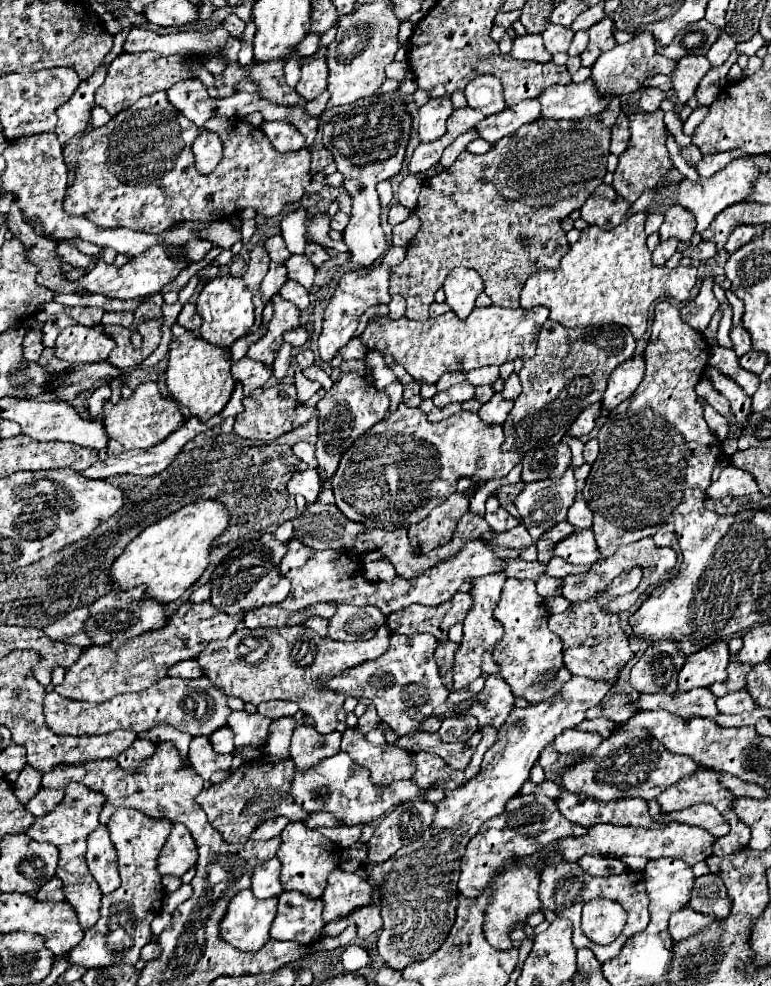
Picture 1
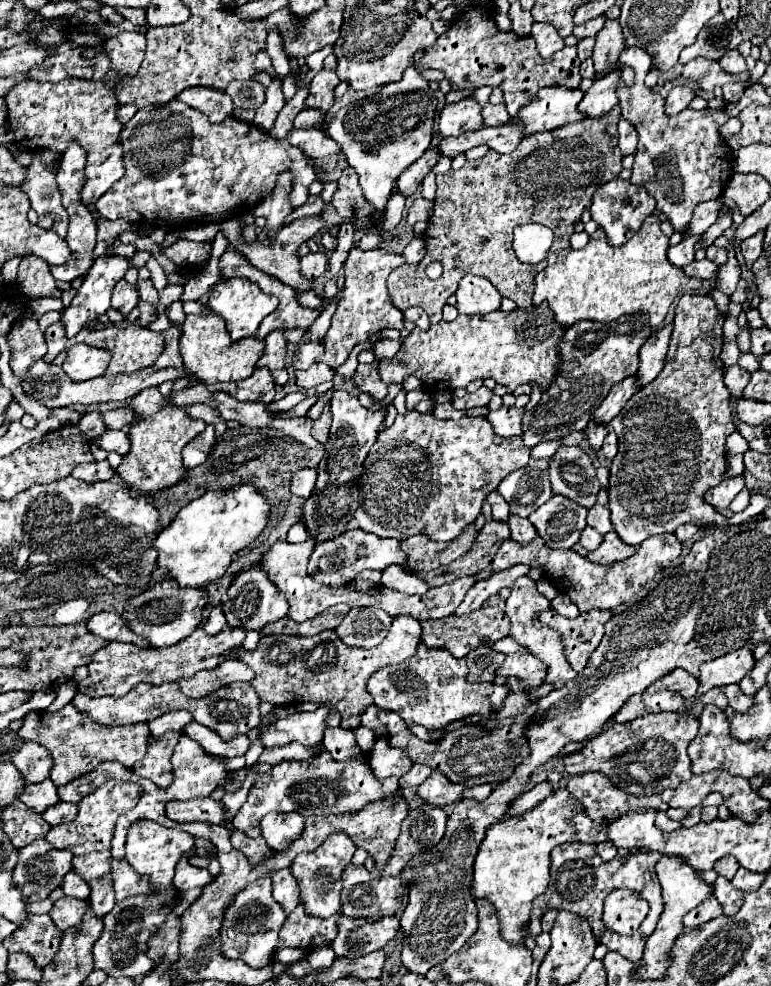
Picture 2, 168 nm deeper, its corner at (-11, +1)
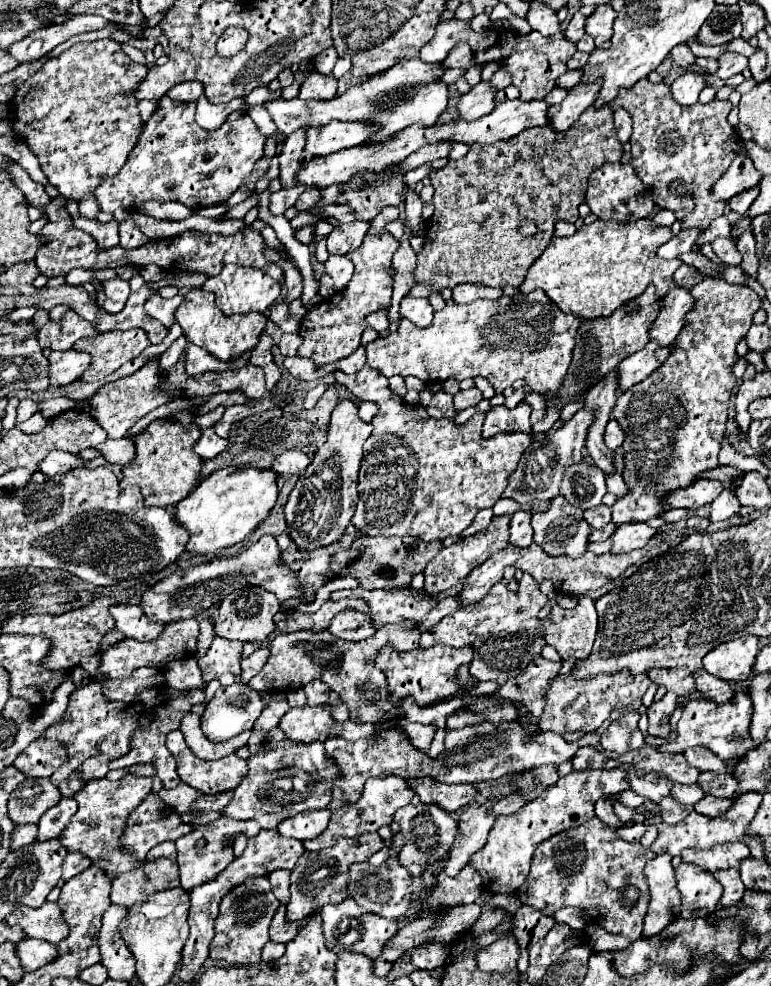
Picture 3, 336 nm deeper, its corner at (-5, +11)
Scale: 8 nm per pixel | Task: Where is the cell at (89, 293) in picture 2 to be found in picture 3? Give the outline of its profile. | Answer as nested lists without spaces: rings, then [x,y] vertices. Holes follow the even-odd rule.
[[[80,216],[74,220],[74,226],[78,226],[78,230],[92,234],[100,248],[118,246],[118,222],[114,222],[114,220],[108,224],[102,224],[98,220],[88,220],[88,218]]]

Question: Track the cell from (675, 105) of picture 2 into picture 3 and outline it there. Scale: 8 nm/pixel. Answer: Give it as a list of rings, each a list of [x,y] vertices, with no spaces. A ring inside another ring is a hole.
[[[686,72],[672,84],[672,94],[678,104],[696,104],[700,92],[706,88],[706,76],[702,72]]]

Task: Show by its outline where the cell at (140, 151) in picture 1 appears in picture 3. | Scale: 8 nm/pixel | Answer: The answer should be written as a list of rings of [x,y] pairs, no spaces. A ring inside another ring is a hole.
[[[168,96],[160,100],[160,108],[144,124],[142,136],[134,146],[134,150],[130,152],[118,176],[102,182],[94,192],[102,212],[114,212],[118,208],[134,210],[136,206],[148,200],[176,200],[192,210],[200,210],[212,204],[226,202],[240,188],[242,180],[252,172],[254,164],[262,158],[266,138],[260,134],[254,120],[246,112],[232,112],[226,118],[226,122],[214,132],[200,128],[194,120],[194,114],[196,114],[196,102],[176,102],[176,100],[170,100]]]

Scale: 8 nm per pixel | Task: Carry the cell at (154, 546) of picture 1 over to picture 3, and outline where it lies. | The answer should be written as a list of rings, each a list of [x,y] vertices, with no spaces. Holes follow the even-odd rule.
[[[220,468],[220,470],[212,472],[184,500],[180,500],[176,504],[176,520],[190,532],[190,542],[188,542],[186,550],[192,550],[198,554],[216,554],[222,548],[242,542],[262,520],[268,518],[270,510],[276,504],[276,498],[278,498],[278,474],[274,470]]]

